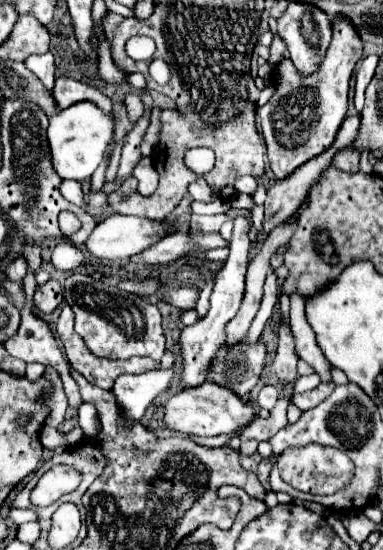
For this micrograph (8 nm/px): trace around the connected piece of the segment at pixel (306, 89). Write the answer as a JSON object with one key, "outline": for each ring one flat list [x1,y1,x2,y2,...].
{"outline":[[335,16,333,20,333,40,325,52,323,62,313,74,303,76,297,72,289,58,283,58,273,72,275,94,271,100,257,110,261,120,261,132,269,150,271,170,277,178,289,176,297,166,305,164,309,158,325,152,347,114,347,92,349,80,357,60,363,56,363,40,357,26,347,16]]}

